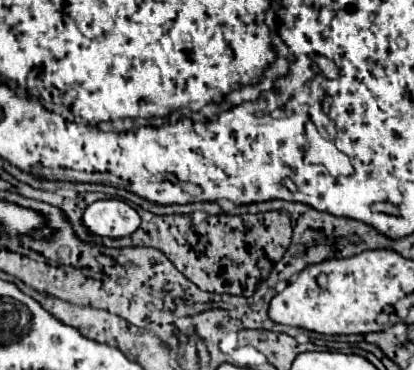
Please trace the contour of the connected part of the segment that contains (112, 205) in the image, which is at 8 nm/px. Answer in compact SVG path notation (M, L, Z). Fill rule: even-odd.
M102 199L84 211L84 225L100 237L126 237L140 225L140 215L122 199Z

